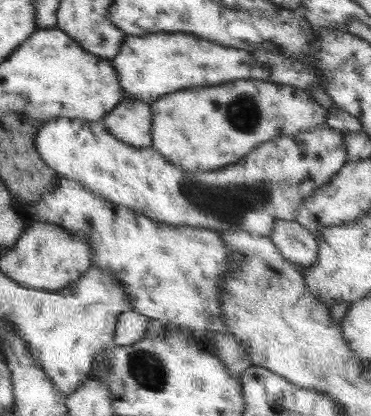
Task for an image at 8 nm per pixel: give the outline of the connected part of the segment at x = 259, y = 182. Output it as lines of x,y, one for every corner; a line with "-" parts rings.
54,118
44,122
35,137
35,148
41,159
60,176
83,184
89,191
113,204
123,205
139,216
149,217
157,223
206,227
217,231
242,229
249,233
269,236
276,220
295,219
299,204
313,195
322,185
348,162
344,133
331,126
284,136
266,141
253,148
236,164
216,170
183,171
171,164
153,146
139,148
114,137
102,120
91,122
81,119

